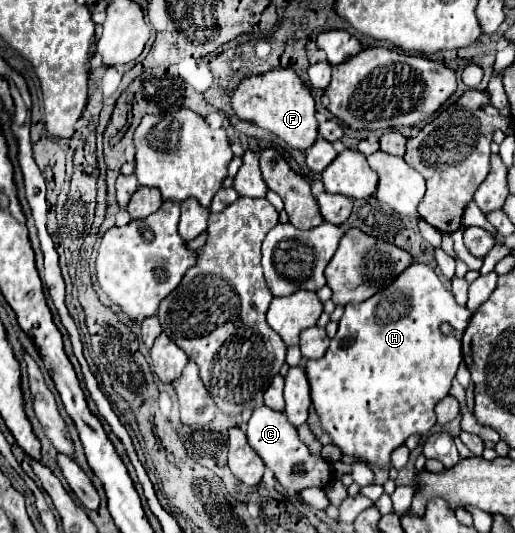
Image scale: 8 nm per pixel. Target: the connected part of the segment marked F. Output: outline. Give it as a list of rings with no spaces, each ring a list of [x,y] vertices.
[[[274,68],[264,74],[246,76],[238,82],[234,90],[228,92],[230,108],[234,114],[244,120],[252,122],[258,128],[264,128],[284,140],[288,146],[306,150],[318,136],[318,122],[316,122],[316,108],[310,90],[300,82],[292,68]]]

